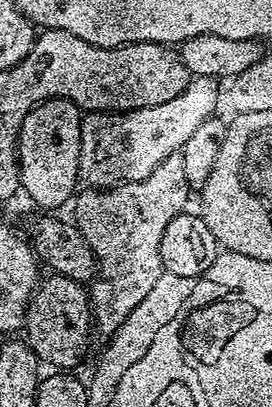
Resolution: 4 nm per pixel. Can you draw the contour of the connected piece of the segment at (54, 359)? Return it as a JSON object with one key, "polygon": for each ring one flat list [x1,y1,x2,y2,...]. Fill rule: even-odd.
{"polygon":[[49,272,47,276,45,281,43,278,33,289,32,297,28,300,28,309,24,312,22,333,28,346,35,351,45,366,52,365,48,367,55,367,60,371,72,371,77,368,75,365,87,355,88,332,93,332,94,329,90,293,81,282,70,279,61,273]]}

